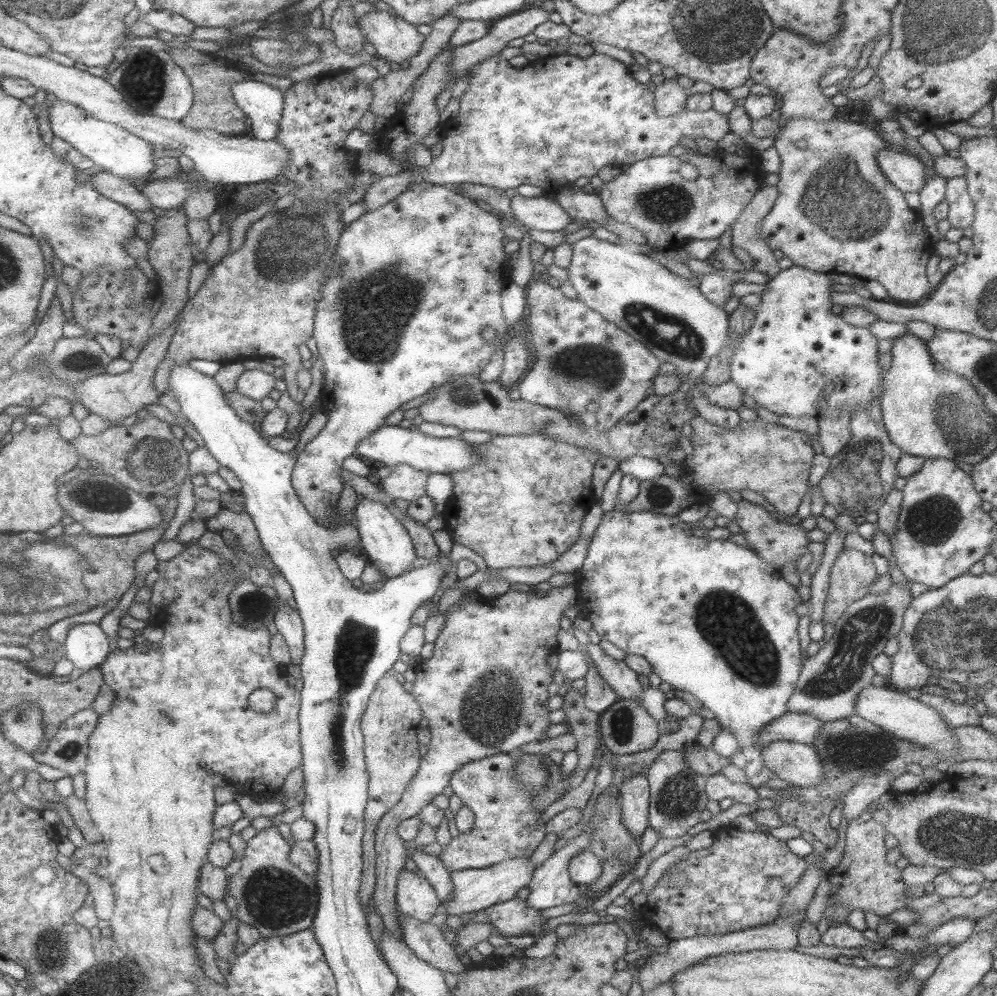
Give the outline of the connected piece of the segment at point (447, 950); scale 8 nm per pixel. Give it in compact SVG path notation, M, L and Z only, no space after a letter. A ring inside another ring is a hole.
M400 909L400 921L404 924L404 939L416 954L426 960L429 964L444 972L451 972L464 976L469 972L470 965L464 964L462 958L455 952L454 946L448 942L444 928L432 924L432 922L422 922L404 914Z

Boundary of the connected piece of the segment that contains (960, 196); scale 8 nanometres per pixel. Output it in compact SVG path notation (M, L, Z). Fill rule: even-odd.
M965 176L945 179L945 201L950 206L947 220L954 228L972 227L975 220L975 202L968 192Z

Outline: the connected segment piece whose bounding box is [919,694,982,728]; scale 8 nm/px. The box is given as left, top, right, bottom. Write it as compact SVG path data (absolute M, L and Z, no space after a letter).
M922 694L919 700L938 711L942 720L952 728L962 726L981 726L981 714L975 707L968 706L967 703L956 704L950 699L934 694Z

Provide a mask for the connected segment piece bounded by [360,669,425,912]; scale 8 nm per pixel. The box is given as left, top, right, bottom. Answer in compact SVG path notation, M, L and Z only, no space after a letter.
M392 669L380 679L379 687L372 694L371 704L363 718L363 729L367 737L367 761L370 771L370 800L368 800L368 832L364 834L364 857L366 859L363 892L360 893L364 908L369 912L369 904L377 894L379 881L377 851L377 829L382 819L403 799L423 763L420 754L420 740L416 728L422 724L425 714L413 692L404 688L397 672Z

